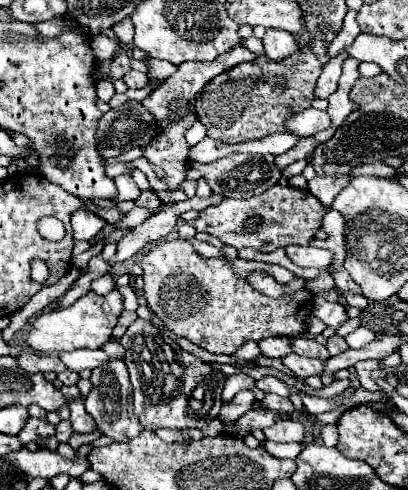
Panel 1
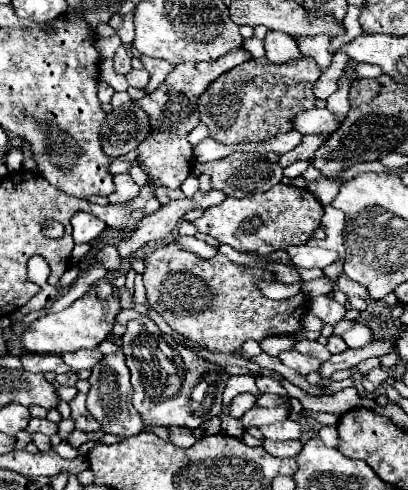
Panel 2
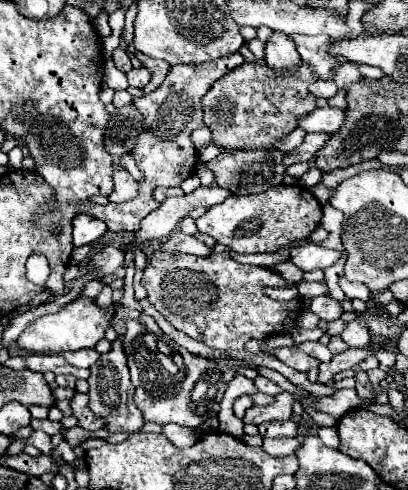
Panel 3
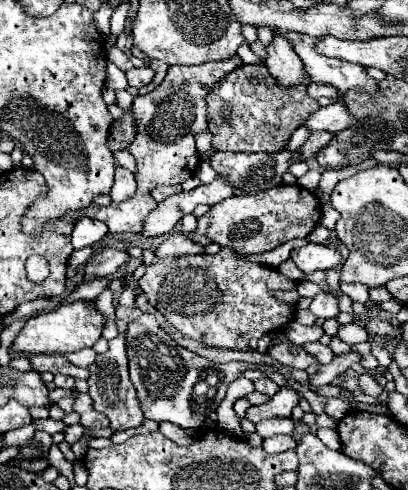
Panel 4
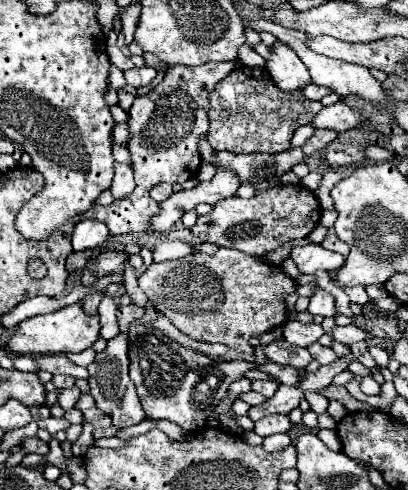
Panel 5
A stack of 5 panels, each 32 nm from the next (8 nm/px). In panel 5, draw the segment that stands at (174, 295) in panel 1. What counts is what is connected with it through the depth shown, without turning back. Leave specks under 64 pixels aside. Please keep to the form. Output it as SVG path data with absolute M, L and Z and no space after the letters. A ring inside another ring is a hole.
M218 248L216 254L188 254L180 260L168 260L150 264L148 270L138 278L138 286L152 300L154 308L170 318L170 322L200 342L220 342L236 348L238 352L252 354L250 338L260 336L274 326L282 326L286 320L284 296L296 292L296 280L292 280L280 264L270 264L256 256L232 248Z

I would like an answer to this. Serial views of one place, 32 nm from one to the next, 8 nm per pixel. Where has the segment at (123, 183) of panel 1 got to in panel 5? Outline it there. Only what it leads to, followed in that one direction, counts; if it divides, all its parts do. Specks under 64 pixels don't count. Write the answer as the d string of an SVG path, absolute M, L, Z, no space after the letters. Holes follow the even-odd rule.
M116 164L114 166L114 178L110 186L114 198L126 198L134 190L134 178L132 170L126 164Z

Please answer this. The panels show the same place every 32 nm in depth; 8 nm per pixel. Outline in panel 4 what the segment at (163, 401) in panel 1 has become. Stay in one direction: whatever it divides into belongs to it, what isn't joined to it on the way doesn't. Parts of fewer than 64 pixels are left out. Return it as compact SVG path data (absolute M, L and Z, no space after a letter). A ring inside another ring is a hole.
M142 314L138 320L128 324L126 350L130 360L130 380L138 392L142 412L148 420L174 422L182 428L198 430L206 420L214 420L218 404L224 400L228 384L242 376L244 370L258 368L248 362L216 364L202 358L188 348L174 342L168 334L160 332L154 314Z

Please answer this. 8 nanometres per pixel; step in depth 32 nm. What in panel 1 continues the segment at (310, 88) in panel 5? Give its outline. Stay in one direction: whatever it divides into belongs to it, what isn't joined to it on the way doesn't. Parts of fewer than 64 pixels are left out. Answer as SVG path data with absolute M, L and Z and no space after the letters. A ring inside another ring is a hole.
M340 52L338 56L334 56L328 64L328 68L322 70L320 78L318 78L318 84L316 84L316 98L328 98L330 94L336 92L338 88L338 78L342 74L342 62L346 60L346 52Z

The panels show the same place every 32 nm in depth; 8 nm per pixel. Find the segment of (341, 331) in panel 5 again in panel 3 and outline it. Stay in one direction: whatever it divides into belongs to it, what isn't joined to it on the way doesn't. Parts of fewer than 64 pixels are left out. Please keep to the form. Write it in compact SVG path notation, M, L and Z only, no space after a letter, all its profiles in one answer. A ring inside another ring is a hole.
M350 322L350 324L346 324L346 328L342 330L340 338L342 338L350 348L360 348L360 346L364 346L364 344L370 342L370 332L368 332L368 328L360 326L358 322Z

